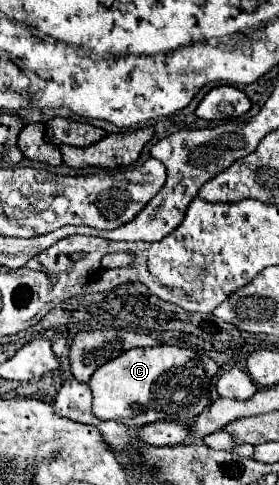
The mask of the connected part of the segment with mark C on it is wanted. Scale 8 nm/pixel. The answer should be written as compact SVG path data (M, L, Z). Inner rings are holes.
M154 346L154 348L132 348L112 362L106 362L92 374L88 386L94 394L92 400L92 414L100 420L116 420L122 422L134 430L140 426L158 422L158 420L174 420L184 422L192 416L198 416L208 406L208 390L210 380L218 372L218 366L204 354L198 354L194 350L178 348L178 346Z

